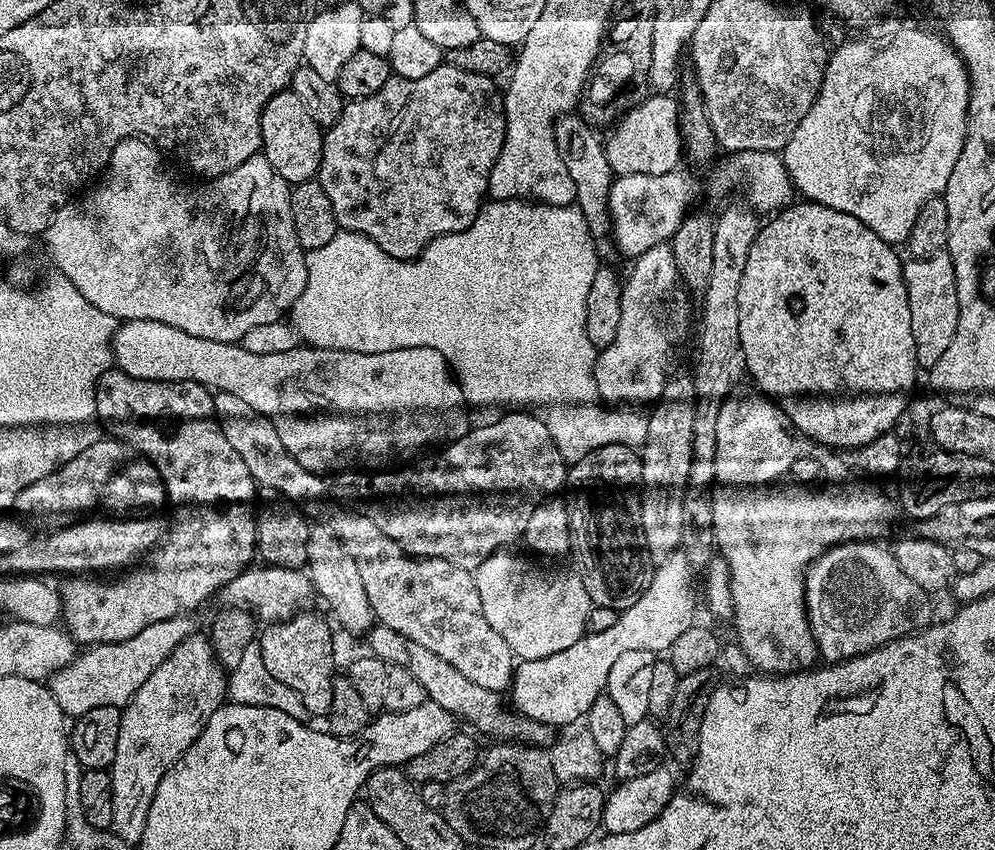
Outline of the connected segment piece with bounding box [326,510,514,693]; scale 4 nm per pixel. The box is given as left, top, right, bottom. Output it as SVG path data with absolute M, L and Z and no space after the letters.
M352 510L344 511L348 512L334 513L329 520L326 520L326 524L342 544L346 546L350 558L354 558L354 562L358 562L358 574L362 577L362 586L366 586L366 598L370 598L370 606L374 610L377 621L390 626L390 630L398 630L398 634L406 634L406 638L412 639L413 642L419 642L421 646L426 646L426 650L431 650L434 654L438 654L438 658L446 658L446 662L450 662L450 666L462 670L462 674L466 674L466 678L470 678L470 682L474 682L478 686L486 686L486 690L490 690L491 692L503 693L512 683L514 657L510 646L506 646L506 642L502 642L502 634L498 634L498 630L494 630L494 626L490 626L490 622L486 622L486 614L482 614L482 602L478 598L478 586L476 585L475 575L467 568L454 566L454 562L446 562L438 558L426 560L410 556L403 548L398 546L398 542L394 542L394 538L382 534L382 530L378 530L378 526L374 526L374 522L369 516L357 514Z

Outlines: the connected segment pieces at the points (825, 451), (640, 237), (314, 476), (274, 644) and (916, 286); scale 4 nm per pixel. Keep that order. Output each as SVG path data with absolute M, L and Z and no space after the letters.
M751 391L745 396L729 396L718 414L716 484L720 487L722 484L733 484L736 488L715 489L711 529L715 547L728 564L732 620L736 624L736 636L740 639L745 658L756 667L753 669L757 673L791 674L811 669L818 660L816 639L808 621L808 607L804 605L805 572L821 554L834 546L845 544L848 540L880 538L884 524L895 518L898 508L893 497L891 500L886 493L868 484L844 484L833 492L811 492L808 488L748 488L751 484L772 484L779 476L790 475L795 468L805 468L820 476L840 476L846 472L841 457L833 449L793 434L786 427L777 405L759 391Z
M684 170L666 174L626 174L616 176L608 195L608 219L610 236L628 255L635 258L646 254L659 244L668 244L672 235L682 226L696 200L696 188Z
M225 392L215 393L216 414L222 421L222 427L226 434L226 442L234 446L234 451L241 456L242 462L246 462L246 467L250 469L250 474L256 479L257 485L261 489L273 488L273 493L287 498L292 502L300 500L316 500L326 492L326 480L323 475L306 470L286 450L286 445L282 443L282 438L278 438L278 430L265 416L260 416L253 408L246 406L238 394L226 394Z
M305 610L298 616L292 616L283 622L271 623L259 633L258 643L262 649L262 662L266 662L266 670L278 678L278 682L290 686L298 698L302 698L302 706L313 717L327 717L332 710L334 698L334 677L337 675L336 656L332 653L333 625L315 616L312 610Z
M947 251L921 260L908 258L903 261L903 265L906 298L910 302L910 326L914 334L916 362L921 369L930 370L934 362L938 362L938 358L946 354L946 346L954 342L960 317L956 297L956 271Z

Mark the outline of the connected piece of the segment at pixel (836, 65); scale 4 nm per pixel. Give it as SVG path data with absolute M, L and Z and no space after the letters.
M904 28L885 40L850 40L846 44L840 44L829 55L828 65L822 78L822 86L818 90L818 98L814 106L806 113L806 118L798 122L798 130L794 130L794 138L782 153L784 165L792 179L792 187L797 193L800 192L805 201L830 206L842 214L850 214L858 218L878 238L882 238L888 244L900 246L907 241L910 234L910 226L914 226L914 218L918 218L918 210L930 202L930 198L943 193L946 182L950 182L950 174L954 174L954 162L958 162L958 154L962 154L962 146L966 142L968 133L968 99L972 88L968 84L968 71L964 65L964 59L952 49L951 44L943 35L935 36L924 28Z

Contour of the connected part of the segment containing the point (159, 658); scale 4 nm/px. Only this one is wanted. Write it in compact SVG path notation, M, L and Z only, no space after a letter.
M185 614L154 622L146 630L138 630L134 638L126 642L97 644L77 655L70 666L58 670L50 677L50 687L65 717L79 718L98 706L114 706L123 709L142 690L142 686L158 666L170 658L170 654L187 636L197 631L191 615Z

